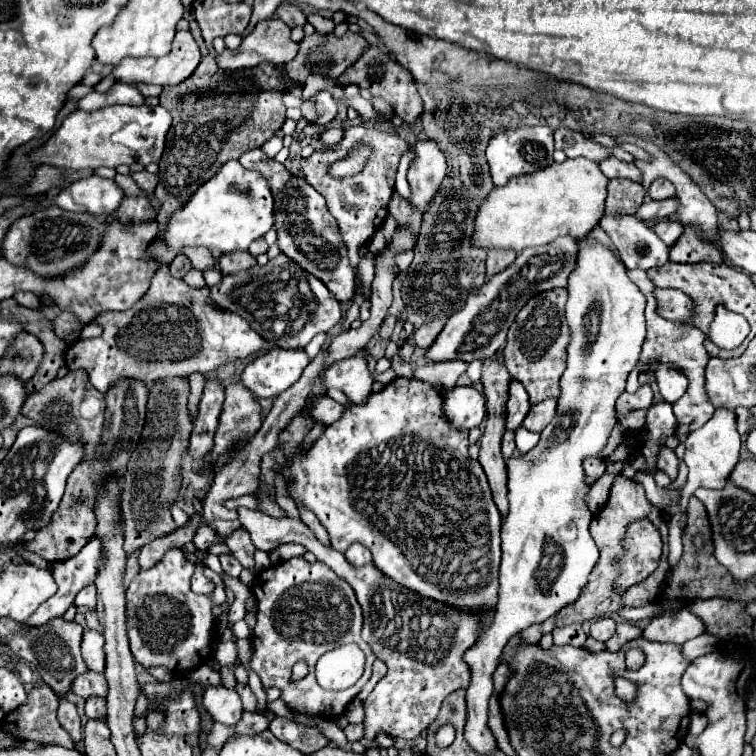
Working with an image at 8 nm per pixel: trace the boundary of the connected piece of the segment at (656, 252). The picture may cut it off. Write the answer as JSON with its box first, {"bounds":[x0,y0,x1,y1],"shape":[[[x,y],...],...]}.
{"bounds":[598,213,668,269],"shape":[[[604,213],[604,217],[600,219],[598,223],[612,239],[614,247],[618,249],[620,253],[620,259],[624,261],[624,265],[628,269],[650,269],[650,267],[656,267],[656,265],[664,265],[668,261],[668,247],[658,239],[658,235],[642,221],[638,219],[636,215],[610,215],[610,213]]]}

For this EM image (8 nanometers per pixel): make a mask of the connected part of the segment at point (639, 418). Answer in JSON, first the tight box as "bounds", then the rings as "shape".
{"bounds":[620,411,646,433],"shape":[[[632,411],[624,419],[620,419],[620,423],[624,427],[628,427],[630,433],[634,433],[634,431],[642,431],[644,429],[644,417],[646,417],[646,411]]]}

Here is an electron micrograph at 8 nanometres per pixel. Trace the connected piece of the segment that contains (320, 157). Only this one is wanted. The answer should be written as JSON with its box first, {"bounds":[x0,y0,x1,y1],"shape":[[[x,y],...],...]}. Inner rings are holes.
{"bounds":[302,123,410,269],"shape":[[[360,123],[360,125],[346,127],[344,137],[332,149],[314,151],[308,159],[302,159],[302,171],[304,171],[306,181],[312,187],[316,187],[316,191],[320,195],[324,195],[328,211],[338,221],[340,235],[348,247],[348,255],[350,255],[354,269],[358,265],[358,247],[374,235],[374,231],[382,225],[384,217],[388,215],[388,201],[390,201],[390,195],[394,193],[394,179],[396,179],[396,171],[398,171],[398,161],[408,149],[410,149],[408,141],[398,137],[396,133],[384,131],[382,127],[376,127],[376,125]],[[352,141],[368,141],[374,149],[372,161],[368,161],[368,165],[356,177],[346,177],[344,181],[328,177],[326,165],[336,161],[336,157],[344,157],[344,153],[348,153],[348,145],[352,145]]]}

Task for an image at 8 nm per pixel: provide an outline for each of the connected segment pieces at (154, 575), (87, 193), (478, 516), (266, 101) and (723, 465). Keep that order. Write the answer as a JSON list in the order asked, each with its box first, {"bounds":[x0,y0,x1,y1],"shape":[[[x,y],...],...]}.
[{"bounds":[126,549,226,671],"shape":[[[170,549],[152,569],[140,571],[126,593],[126,627],[134,661],[144,669],[164,667],[168,671],[190,671],[214,659],[218,639],[216,617],[212,609],[226,601],[224,581],[212,569],[204,575],[216,583],[214,597],[196,595],[190,589],[194,565],[184,557],[182,549]]]},{"bounds":[52,177,124,215],"shape":[[[86,177],[64,187],[52,203],[68,211],[90,211],[96,215],[112,213],[120,205],[124,193],[112,179]]]},{"bounds":[258,377,502,633],"shape":[[[396,377],[394,381],[390,381],[380,393],[372,393],[364,405],[350,405],[346,407],[346,411],[342,413],[342,417],[328,425],[322,435],[308,447],[308,449],[296,449],[292,453],[292,457],[288,459],[284,455],[284,449],[280,445],[276,445],[270,453],[266,453],[262,457],[260,463],[260,477],[258,477],[258,489],[262,491],[276,491],[276,477],[282,475],[286,481],[286,491],[288,495],[298,501],[300,505],[304,505],[306,509],[310,509],[318,521],[326,527],[328,535],[330,535],[330,543],[336,551],[344,551],[348,549],[352,543],[360,543],[364,547],[370,549],[372,553],[372,561],[374,567],[384,573],[386,577],[390,577],[392,581],[404,585],[406,589],[428,597],[432,601],[444,603],[448,607],[456,607],[462,611],[470,611],[476,613],[482,621],[482,633],[492,625],[494,621],[494,607],[498,601],[498,567],[500,567],[500,523],[502,523],[502,515],[492,499],[486,475],[480,467],[478,461],[472,461],[468,455],[468,431],[458,431],[452,429],[452,425],[448,425],[444,411],[442,411],[442,393],[440,389],[436,389],[436,385],[428,385],[416,379],[404,379],[404,377]]]},{"bounds":[154,55,284,225],"shape":[[[208,55],[202,57],[200,65],[186,81],[174,87],[164,87],[160,105],[172,115],[172,127],[166,135],[162,159],[158,161],[160,181],[154,191],[160,201],[160,211],[156,215],[160,225],[168,221],[172,209],[178,209],[188,201],[200,183],[214,177],[224,161],[238,159],[244,151],[264,145],[274,131],[284,125],[282,91],[284,81],[280,69],[272,63],[260,63],[238,71],[222,71]]]},{"bounds":[680,407,742,509],"shape":[[[718,407],[714,411],[714,415],[706,421],[706,425],[688,433],[686,455],[684,455],[684,463],[688,465],[688,479],[682,487],[682,499],[680,499],[684,509],[686,509],[688,497],[698,487],[720,489],[720,485],[724,485],[724,481],[730,477],[734,465],[738,463],[740,443],[742,443],[742,439],[740,439],[740,433],[736,429],[736,413],[732,409],[726,409],[726,407]]]}]

